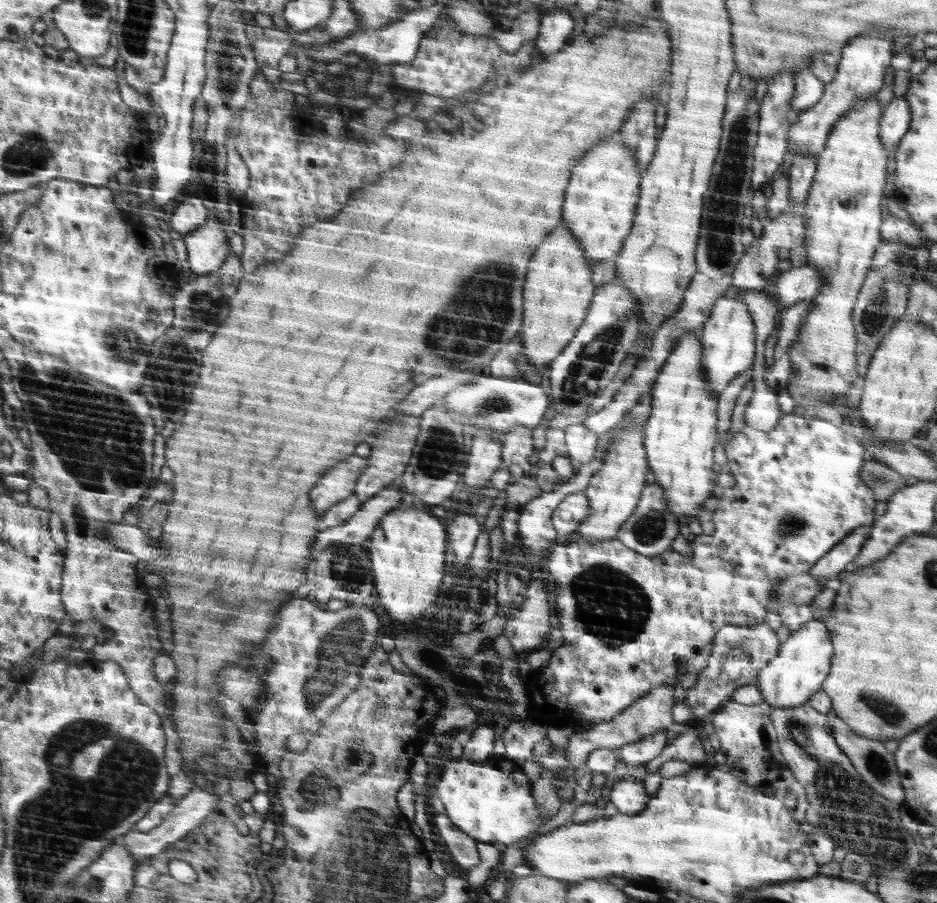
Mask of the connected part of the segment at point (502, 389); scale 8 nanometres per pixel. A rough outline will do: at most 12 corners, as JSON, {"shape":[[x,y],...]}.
{"shape":[[486,374],[446,396],[476,430],[502,440],[535,428],[551,399],[541,384]]}

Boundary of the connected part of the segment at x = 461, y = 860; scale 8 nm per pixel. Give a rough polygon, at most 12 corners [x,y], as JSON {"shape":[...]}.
{"shape":[[446,814],[433,823],[462,869],[480,862],[477,840]]}

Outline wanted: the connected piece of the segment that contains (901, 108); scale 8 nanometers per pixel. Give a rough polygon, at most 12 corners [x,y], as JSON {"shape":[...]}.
{"shape":[[906,95],[883,110],[880,139],[894,153],[907,134],[911,113]]}

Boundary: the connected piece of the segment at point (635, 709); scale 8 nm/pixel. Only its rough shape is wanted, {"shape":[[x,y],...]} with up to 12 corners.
{"shape":[[660,686],[610,722],[576,732],[571,768],[673,724],[674,687]]}

